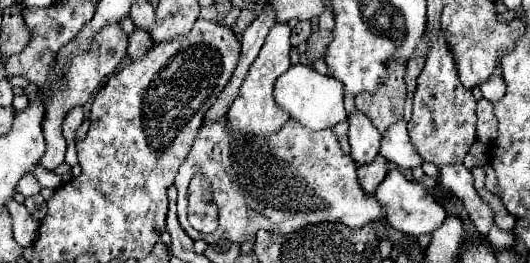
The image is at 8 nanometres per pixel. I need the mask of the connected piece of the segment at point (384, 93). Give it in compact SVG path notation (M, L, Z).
M391 58L387 62L389 76L373 94L355 96L355 106L365 114L381 132L385 132L395 120L403 118L403 102L407 96L405 70L407 62L401 58Z

